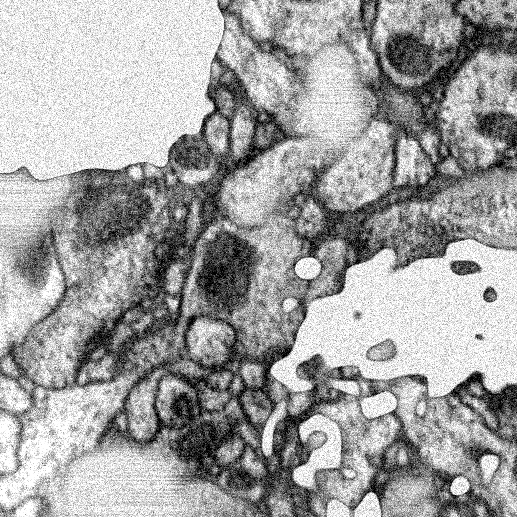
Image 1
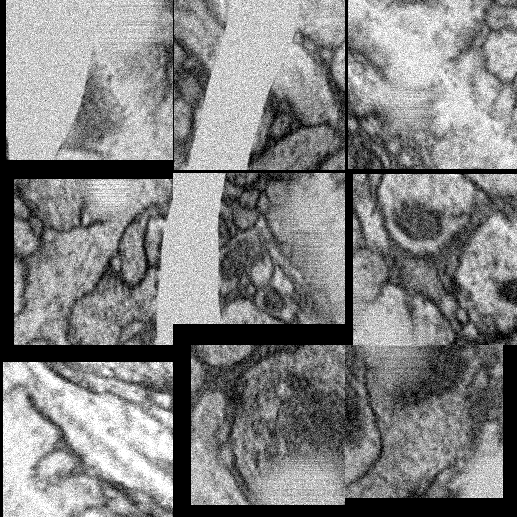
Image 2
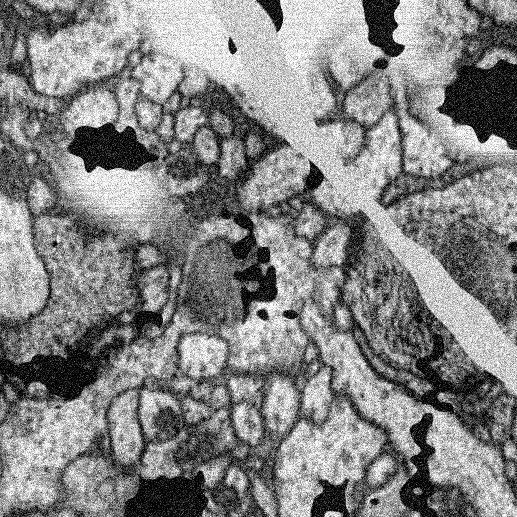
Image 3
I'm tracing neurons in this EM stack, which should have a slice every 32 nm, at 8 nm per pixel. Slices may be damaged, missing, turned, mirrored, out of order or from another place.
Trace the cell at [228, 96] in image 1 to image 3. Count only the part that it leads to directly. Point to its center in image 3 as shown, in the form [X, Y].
[222, 125]

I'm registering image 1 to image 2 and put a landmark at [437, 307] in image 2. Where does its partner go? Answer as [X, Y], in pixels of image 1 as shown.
[419, 142]

